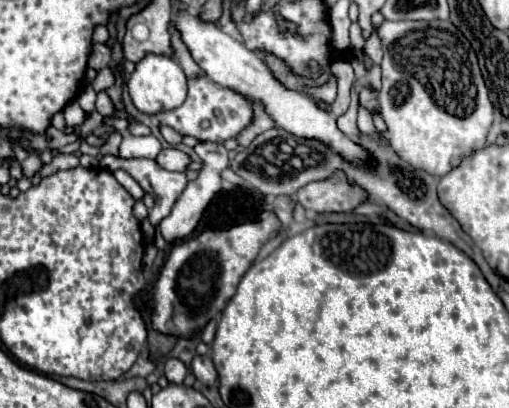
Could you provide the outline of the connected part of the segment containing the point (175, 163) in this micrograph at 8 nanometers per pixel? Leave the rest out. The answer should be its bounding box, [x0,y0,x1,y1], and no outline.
[154,147,190,171]

